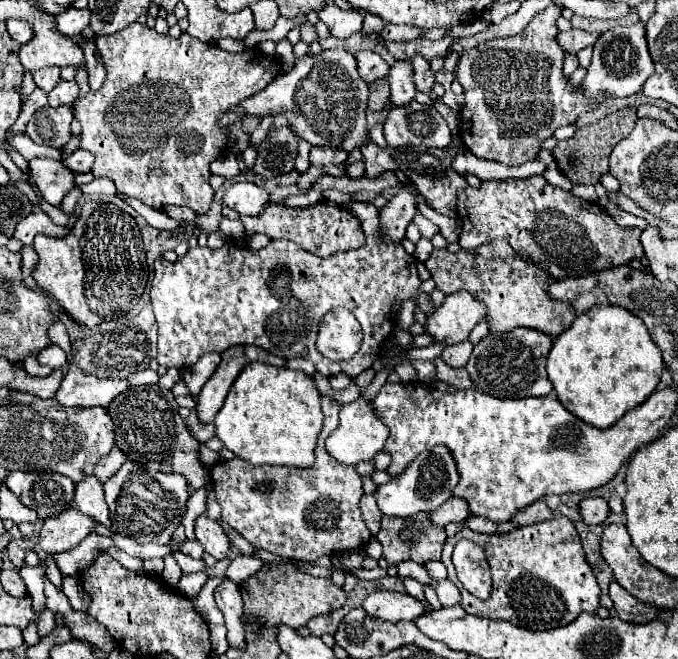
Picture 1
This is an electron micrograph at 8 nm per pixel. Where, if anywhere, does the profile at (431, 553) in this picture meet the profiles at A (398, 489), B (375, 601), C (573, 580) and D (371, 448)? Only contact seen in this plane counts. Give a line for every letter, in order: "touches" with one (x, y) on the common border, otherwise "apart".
A: touches (406, 516)
B: apart
C: touches (441, 548)
D: apart

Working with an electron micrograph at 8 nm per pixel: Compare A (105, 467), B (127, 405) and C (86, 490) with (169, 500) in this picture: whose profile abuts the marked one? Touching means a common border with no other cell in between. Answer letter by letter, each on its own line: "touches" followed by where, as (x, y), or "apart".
A: touches (114, 474)
B: touches (162, 471)
C: touches (107, 506)

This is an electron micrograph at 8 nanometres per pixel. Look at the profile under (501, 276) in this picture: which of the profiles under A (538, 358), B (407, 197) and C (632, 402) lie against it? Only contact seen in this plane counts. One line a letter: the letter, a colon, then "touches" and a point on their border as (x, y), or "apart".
A: touches (524, 327)
B: apart
C: touches (566, 328)

